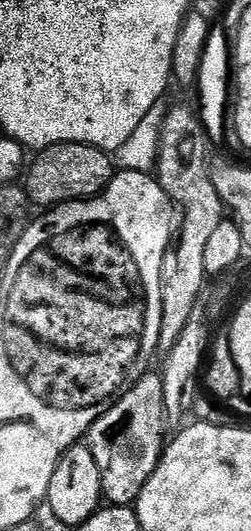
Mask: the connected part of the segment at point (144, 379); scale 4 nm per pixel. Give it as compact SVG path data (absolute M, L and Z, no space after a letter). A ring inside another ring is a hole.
M158 372L156 374L143 373L139 377L138 383L131 390L125 391L117 401L110 405L108 412L104 412L104 416L100 416L100 420L96 420L92 424L88 435L88 445L100 468L100 480L105 501L111 506L134 506L144 484L148 484L152 472L156 472L158 461L162 458L164 449L162 429L168 424L162 379L163 375Z

